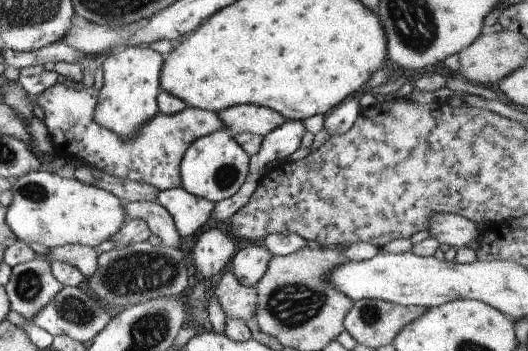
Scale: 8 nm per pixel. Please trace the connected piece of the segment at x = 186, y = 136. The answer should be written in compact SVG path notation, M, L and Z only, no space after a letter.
M66 81L53 83L34 98L43 110L42 123L48 130L53 150L58 155L84 162L111 176L147 183L157 192L180 186L180 160L188 143L216 130L225 130L214 112L186 106L172 115L155 113L138 128L136 137L123 140L93 120L97 97L98 90L93 85L75 85Z

